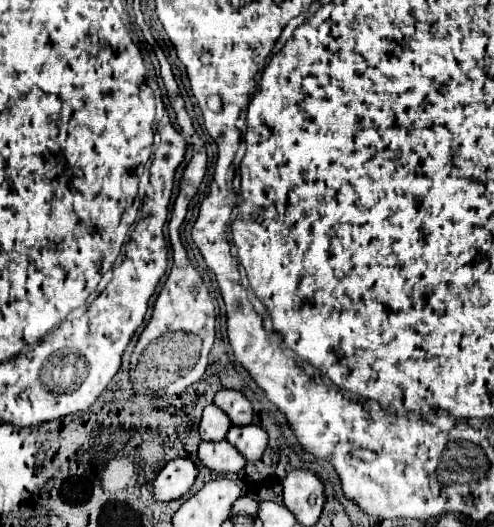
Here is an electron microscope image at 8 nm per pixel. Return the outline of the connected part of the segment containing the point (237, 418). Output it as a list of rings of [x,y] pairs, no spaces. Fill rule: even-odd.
[[[230,388],[220,390],[214,396],[214,404],[218,404],[236,426],[246,426],[252,422],[252,406],[238,390],[230,390]]]

